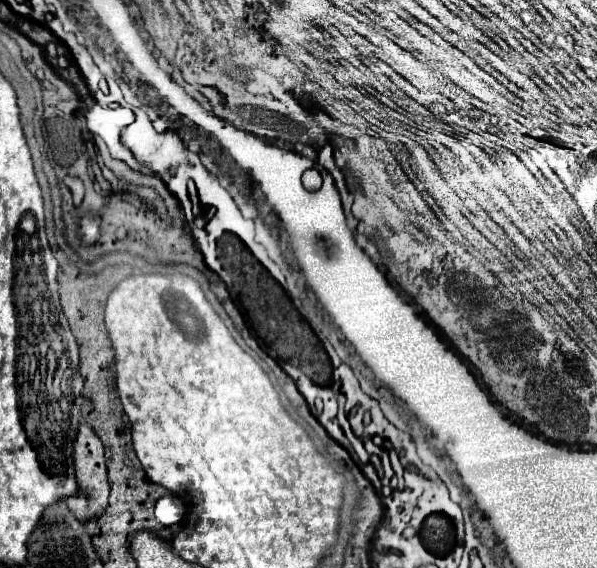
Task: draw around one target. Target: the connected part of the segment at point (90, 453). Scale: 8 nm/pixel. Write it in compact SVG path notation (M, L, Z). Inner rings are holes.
M80 424L80 430L78 430L76 442L74 442L74 464L76 464L76 478L78 478L78 484L80 484L80 494L64 498L64 502L68 504L68 508L74 512L74 516L80 522L90 522L92 518L102 516L100 512L108 508L110 482L108 482L108 474L106 474L104 446L88 424Z

